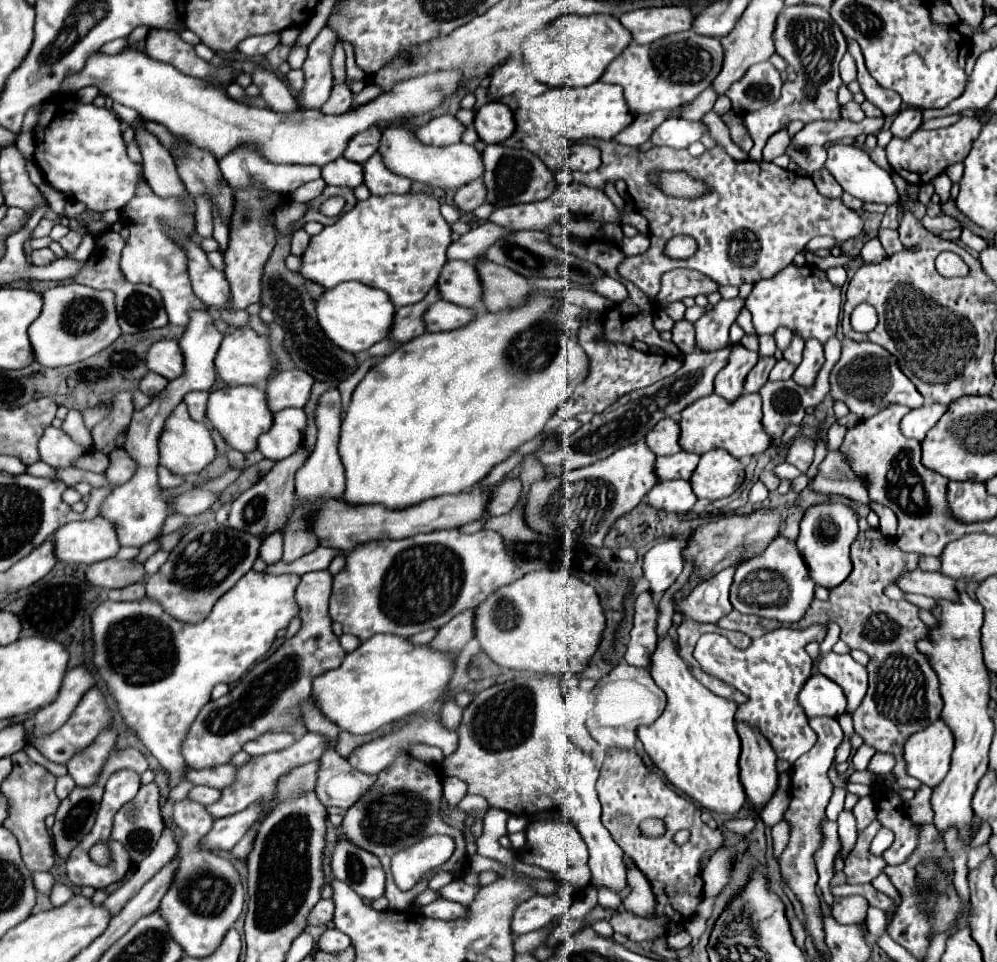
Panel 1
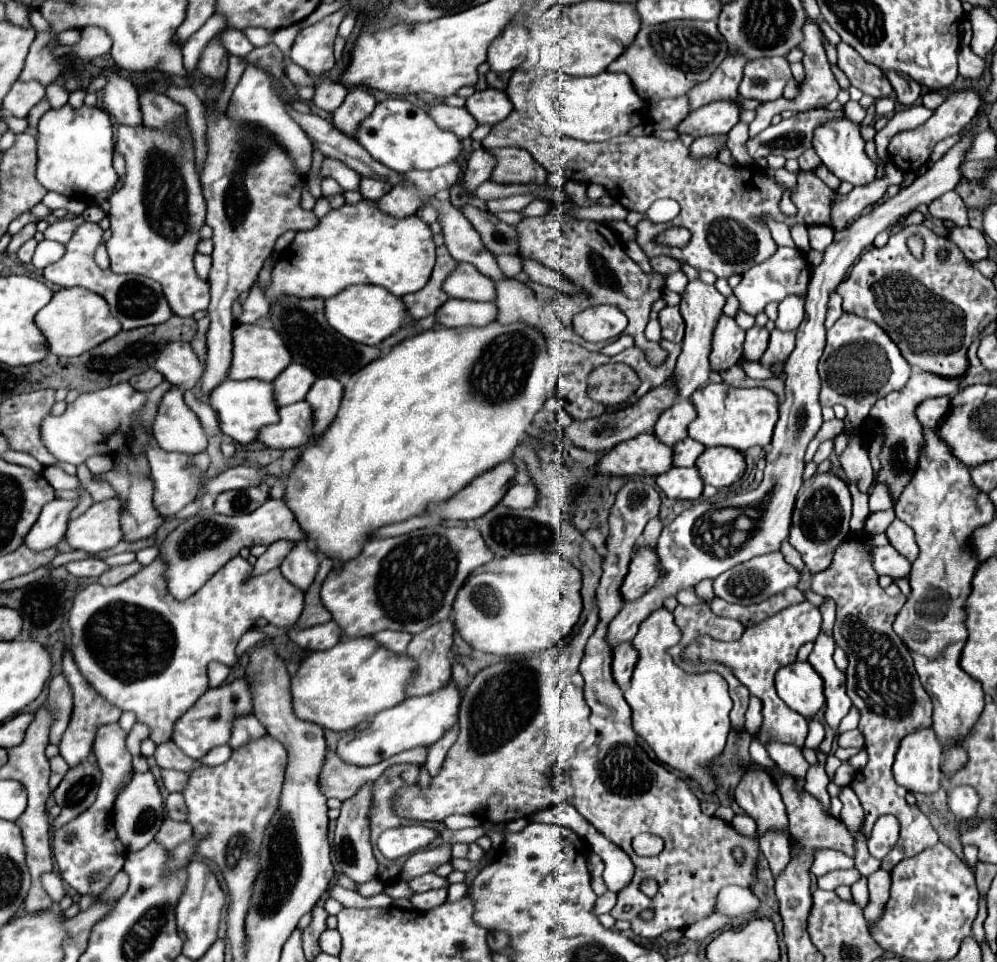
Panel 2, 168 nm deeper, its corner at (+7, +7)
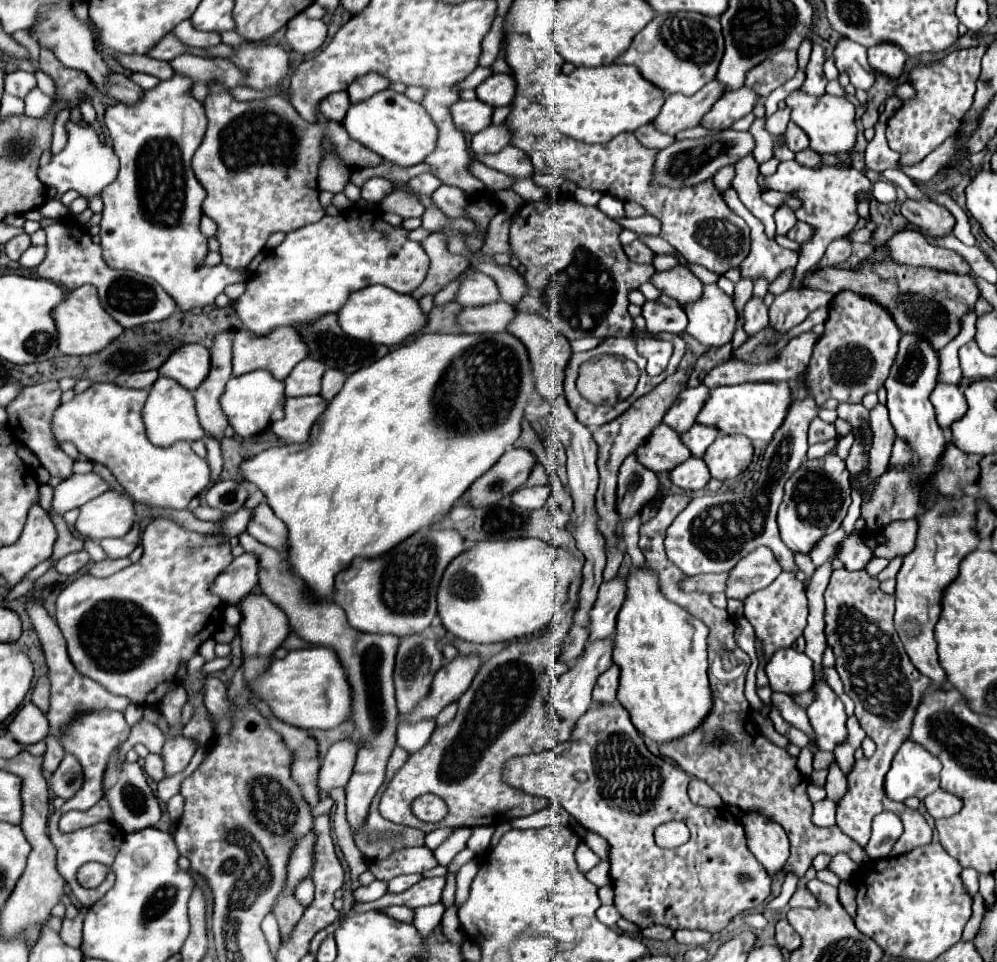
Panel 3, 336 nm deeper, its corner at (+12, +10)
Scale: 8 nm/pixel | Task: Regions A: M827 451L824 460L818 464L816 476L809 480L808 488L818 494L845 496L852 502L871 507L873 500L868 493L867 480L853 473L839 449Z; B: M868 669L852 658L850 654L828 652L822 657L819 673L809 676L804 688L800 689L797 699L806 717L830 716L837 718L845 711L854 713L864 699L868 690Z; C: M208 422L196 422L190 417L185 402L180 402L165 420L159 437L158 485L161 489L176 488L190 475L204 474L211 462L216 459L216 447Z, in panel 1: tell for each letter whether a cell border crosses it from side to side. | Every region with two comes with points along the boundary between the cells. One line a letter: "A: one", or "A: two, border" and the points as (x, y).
A: one
B: two, border (819, 673), (832, 679), (842, 689), (846, 699), (846, 710)
C: two, border (159, 466), (163, 465), (169, 471), (184, 479)

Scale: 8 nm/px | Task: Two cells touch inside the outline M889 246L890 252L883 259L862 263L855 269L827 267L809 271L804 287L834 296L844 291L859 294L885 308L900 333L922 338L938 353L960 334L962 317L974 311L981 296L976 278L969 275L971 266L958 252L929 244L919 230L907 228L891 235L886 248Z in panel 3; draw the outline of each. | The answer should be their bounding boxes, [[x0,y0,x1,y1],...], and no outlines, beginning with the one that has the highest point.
[[886,228,971,275],[804,255,981,352]]

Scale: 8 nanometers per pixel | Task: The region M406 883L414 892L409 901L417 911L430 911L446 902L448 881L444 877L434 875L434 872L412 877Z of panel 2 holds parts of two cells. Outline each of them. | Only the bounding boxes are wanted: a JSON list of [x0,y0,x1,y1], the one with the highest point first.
[[406,872,448,893],[409,888,448,911]]

